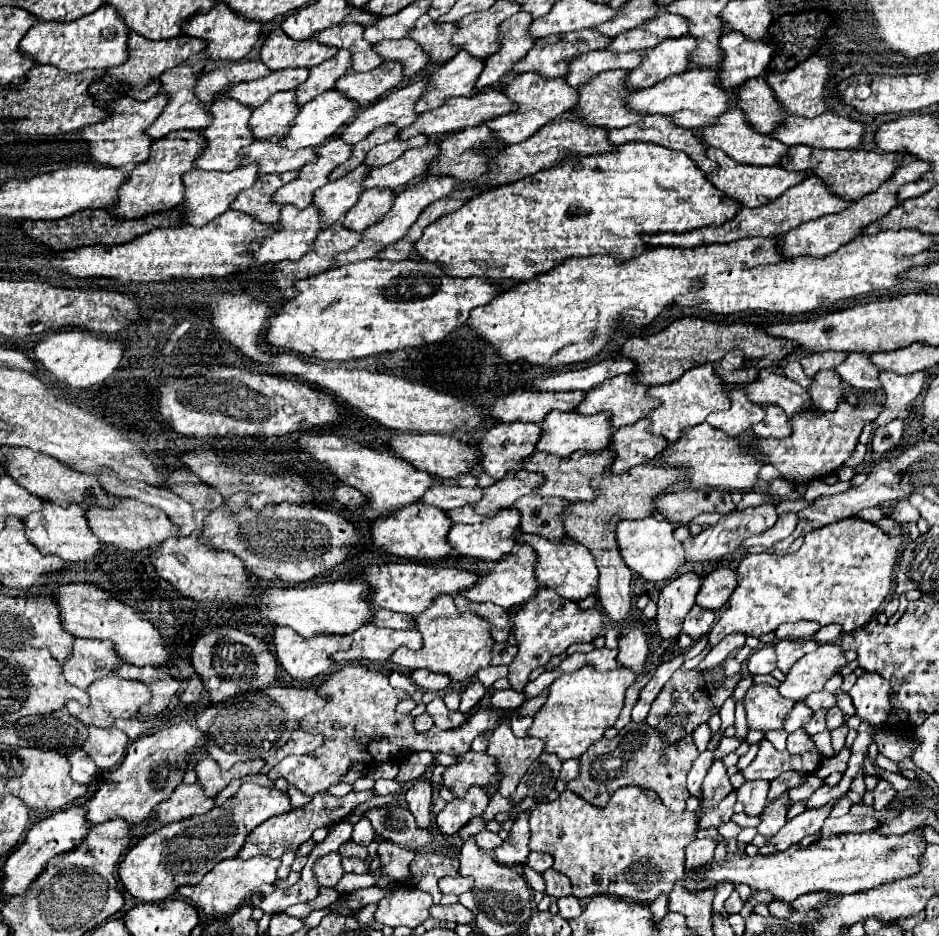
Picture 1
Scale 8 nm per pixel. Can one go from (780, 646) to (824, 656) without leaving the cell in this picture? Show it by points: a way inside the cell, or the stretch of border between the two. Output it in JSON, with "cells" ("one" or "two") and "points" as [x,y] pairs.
{"cells":"two","points":[[785,674],[789,672],[789,669],[801,657],[816,651],[819,648],[819,644]]}

